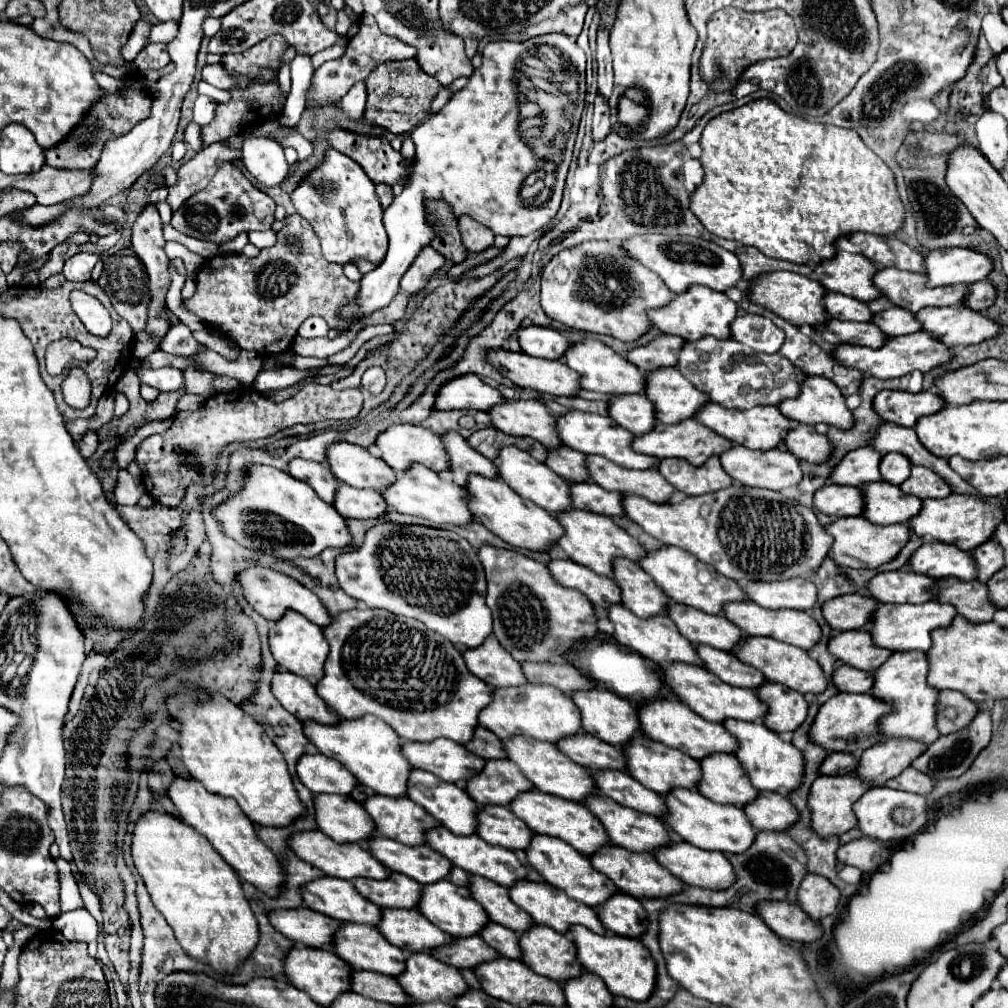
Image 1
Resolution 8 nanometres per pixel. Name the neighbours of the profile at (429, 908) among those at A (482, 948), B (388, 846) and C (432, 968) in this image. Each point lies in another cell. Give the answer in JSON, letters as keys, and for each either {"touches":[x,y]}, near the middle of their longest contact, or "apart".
{"A":{"touches":[466,936]},"B":{"touches":[436,881]},"C":"apart"}

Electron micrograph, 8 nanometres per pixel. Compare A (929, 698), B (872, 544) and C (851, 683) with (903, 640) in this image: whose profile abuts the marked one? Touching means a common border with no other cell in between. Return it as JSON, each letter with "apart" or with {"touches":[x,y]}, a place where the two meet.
{"A":{"touches":[910,649]},"B":"apart","C":"apart"}

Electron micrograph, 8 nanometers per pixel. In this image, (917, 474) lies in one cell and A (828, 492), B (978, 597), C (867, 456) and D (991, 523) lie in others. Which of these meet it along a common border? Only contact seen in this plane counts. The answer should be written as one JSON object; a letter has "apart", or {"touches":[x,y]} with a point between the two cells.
{"A":"apart","B":"apart","C":"apart","D":{"touches":[937,497]}}

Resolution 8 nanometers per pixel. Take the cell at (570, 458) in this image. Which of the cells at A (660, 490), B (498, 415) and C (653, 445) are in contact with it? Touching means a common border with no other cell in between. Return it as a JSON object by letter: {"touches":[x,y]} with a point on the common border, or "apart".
{"A":{"touches":[587,468]},"B":{"touches":[555,448]},"C":"apart"}

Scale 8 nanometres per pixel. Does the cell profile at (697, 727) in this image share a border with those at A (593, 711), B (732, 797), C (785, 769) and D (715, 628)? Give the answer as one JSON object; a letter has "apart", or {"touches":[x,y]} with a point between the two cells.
{"A":{"touches":[639,720]},"B":{"touches":[717,752]},"C":{"touches":[734,736]},"D":"apart"}

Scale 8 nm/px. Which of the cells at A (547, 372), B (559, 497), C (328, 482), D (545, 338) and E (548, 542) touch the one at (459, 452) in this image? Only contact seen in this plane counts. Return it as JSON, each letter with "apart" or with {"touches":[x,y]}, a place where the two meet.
{"A":"apart","B":{"touches":[497,470]},"C":"apart","D":"apart","E":{"touches":[481,475]}}

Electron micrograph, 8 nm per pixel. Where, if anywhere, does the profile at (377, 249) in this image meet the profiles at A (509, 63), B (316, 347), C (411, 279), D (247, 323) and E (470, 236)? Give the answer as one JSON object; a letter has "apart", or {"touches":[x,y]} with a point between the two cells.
{"A":{"touches":[387,236]},"B":"apart","C":"apart","D":{"touches":[318,240]},"E":"apart"}

